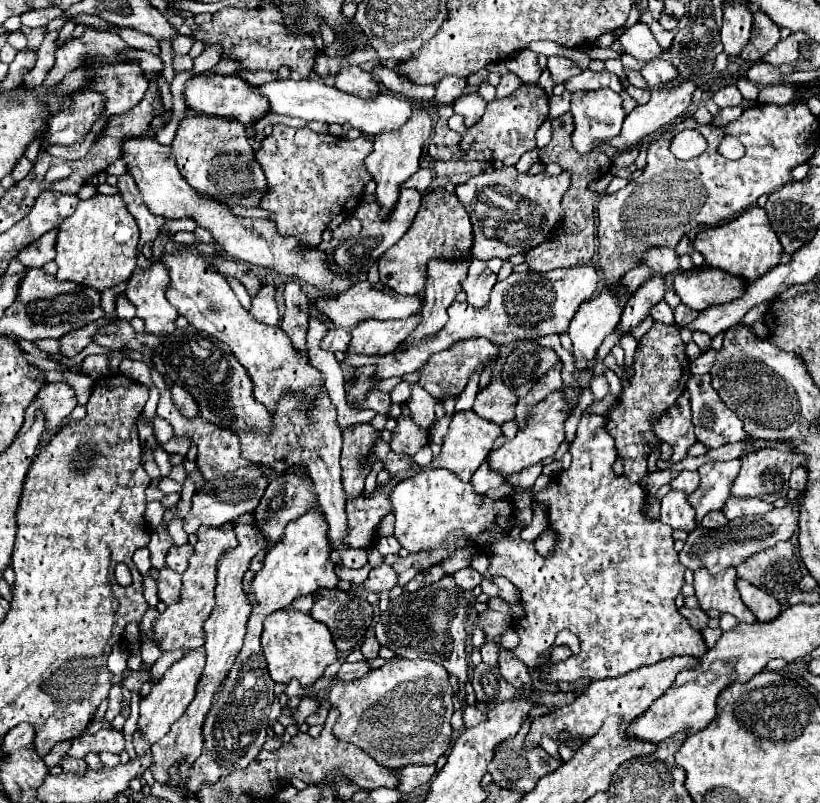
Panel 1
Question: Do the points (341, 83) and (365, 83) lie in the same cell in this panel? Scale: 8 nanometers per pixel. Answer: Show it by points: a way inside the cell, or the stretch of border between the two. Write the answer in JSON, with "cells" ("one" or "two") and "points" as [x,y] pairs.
{"cells":"one","points":[[353,81]]}

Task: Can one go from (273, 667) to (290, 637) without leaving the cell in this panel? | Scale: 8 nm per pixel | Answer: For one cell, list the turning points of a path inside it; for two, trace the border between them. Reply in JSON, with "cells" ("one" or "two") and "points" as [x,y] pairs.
{"cells":"one","points":[[296,646]]}

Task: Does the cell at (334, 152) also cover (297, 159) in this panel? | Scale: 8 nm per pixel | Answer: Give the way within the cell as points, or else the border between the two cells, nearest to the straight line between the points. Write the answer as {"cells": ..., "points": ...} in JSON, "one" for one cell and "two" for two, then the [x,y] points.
{"cells":"one","points":[[315,152]]}

